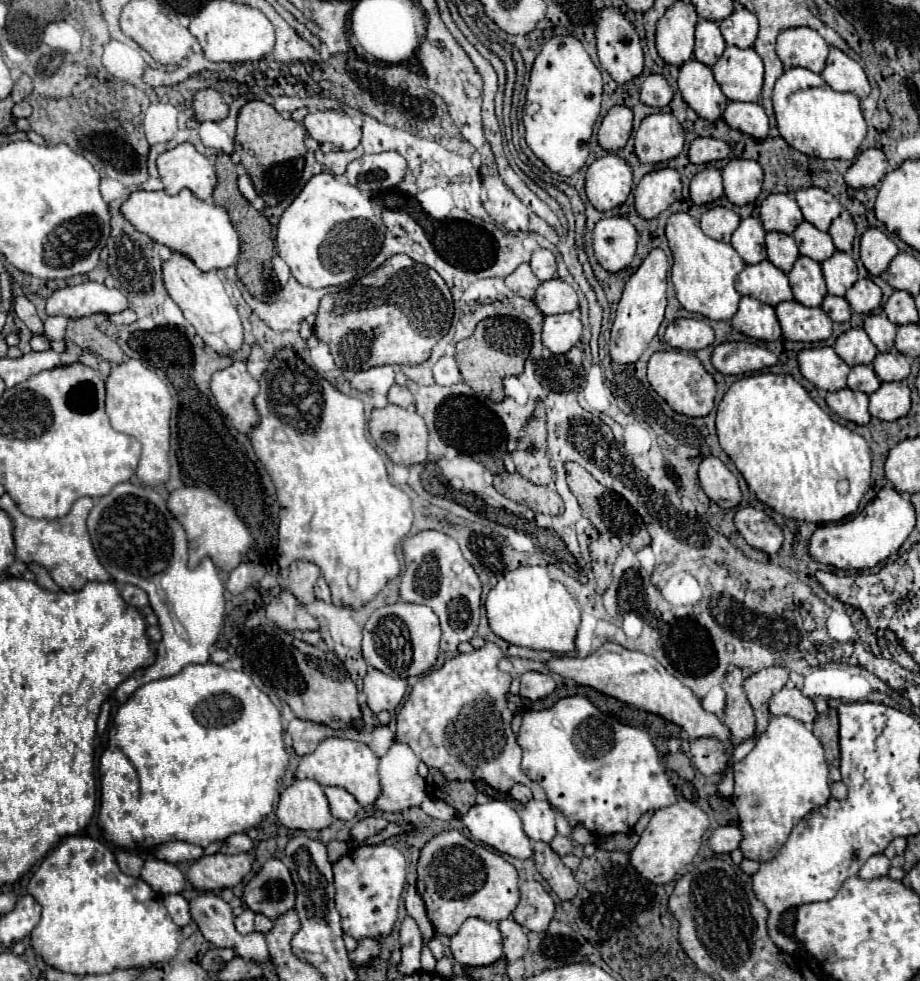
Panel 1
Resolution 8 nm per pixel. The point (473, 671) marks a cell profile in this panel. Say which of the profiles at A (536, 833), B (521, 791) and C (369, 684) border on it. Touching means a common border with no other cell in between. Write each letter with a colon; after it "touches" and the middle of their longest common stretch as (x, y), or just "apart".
A: touches (538, 800)
B: touches (524, 785)
C: touches (403, 699)

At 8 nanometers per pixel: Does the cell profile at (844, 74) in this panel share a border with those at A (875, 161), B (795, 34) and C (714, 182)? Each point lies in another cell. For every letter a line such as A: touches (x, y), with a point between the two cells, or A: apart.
A: apart
B: touches (826, 59)
C: apart

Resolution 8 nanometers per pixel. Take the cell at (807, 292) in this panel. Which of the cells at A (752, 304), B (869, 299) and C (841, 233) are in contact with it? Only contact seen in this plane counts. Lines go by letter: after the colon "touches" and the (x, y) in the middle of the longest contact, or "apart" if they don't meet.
A: apart
B: apart
C: apart

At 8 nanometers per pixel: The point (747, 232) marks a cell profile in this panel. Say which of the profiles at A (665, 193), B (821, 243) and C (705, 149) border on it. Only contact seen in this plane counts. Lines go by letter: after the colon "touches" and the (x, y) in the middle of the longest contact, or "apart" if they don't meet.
A: apart
B: apart
C: apart

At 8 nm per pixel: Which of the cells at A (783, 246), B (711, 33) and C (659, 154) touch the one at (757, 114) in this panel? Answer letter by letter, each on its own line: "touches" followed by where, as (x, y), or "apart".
A: apart
B: apart
C: apart

